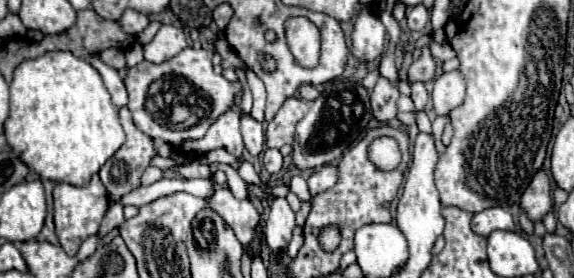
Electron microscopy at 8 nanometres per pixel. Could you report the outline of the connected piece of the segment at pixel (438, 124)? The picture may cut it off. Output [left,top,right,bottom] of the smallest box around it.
[432,116,450,155]

